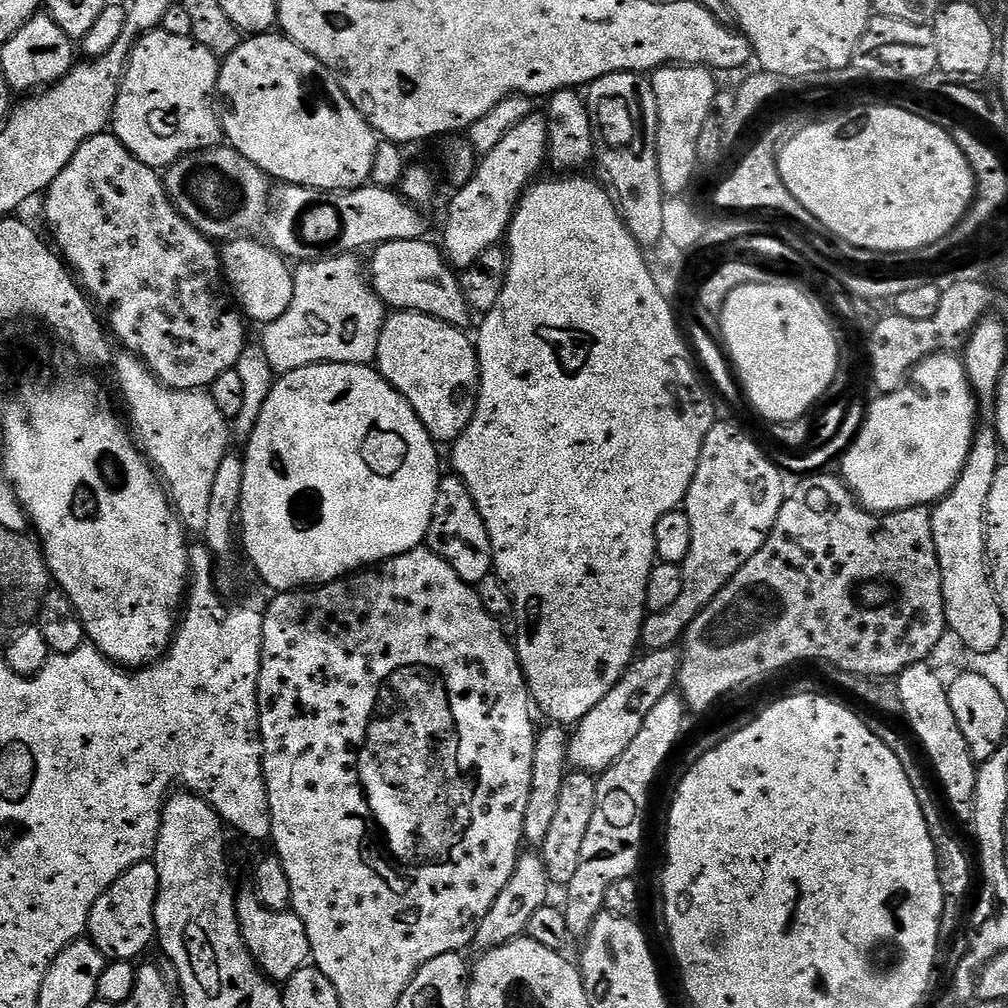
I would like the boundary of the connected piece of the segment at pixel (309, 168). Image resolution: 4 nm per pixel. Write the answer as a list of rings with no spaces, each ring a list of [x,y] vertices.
[[[252,34],[241,39],[238,50],[223,57],[220,65],[220,77],[216,83],[216,96],[222,105],[220,127],[227,147],[242,154],[242,158],[254,162],[254,166],[258,166],[258,170],[265,172],[273,181],[281,180],[279,183],[284,186],[297,184],[303,188],[316,188],[319,192],[351,192],[353,188],[363,188],[371,181],[378,134],[366,122],[363,114],[350,102],[350,98],[346,98],[346,94],[342,90],[342,86],[338,86],[334,74],[330,70],[326,70],[326,66],[322,66],[322,62],[318,62],[318,58],[314,58],[314,54],[302,50],[302,46],[298,46],[287,36],[283,34]]]

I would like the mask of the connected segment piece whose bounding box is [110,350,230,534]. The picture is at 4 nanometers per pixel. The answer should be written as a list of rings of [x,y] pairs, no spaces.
[[[117,351],[110,368],[111,371],[116,371],[120,392],[124,395],[125,402],[132,407],[130,424],[134,429],[135,439],[166,485],[177,516],[187,531],[201,533],[210,510],[214,477],[218,475],[218,466],[222,466],[225,456],[230,452],[229,421],[218,410],[211,391],[191,392],[167,388],[147,368],[144,361],[132,352]]]

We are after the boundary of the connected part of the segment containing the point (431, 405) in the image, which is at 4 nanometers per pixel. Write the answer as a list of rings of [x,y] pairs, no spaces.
[[[396,310],[385,319],[382,334],[378,338],[378,350],[374,361],[380,375],[410,402],[414,414],[422,426],[432,435],[432,439],[448,446],[455,442],[470,426],[476,409],[476,399],[480,393],[480,360],[476,356],[473,337],[462,328],[442,322],[421,312]]]

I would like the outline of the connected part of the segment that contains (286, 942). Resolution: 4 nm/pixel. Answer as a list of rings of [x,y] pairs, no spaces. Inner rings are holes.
[[[241,891],[236,897],[236,913],[238,926],[242,930],[242,938],[256,959],[260,971],[273,982],[283,982],[290,979],[300,968],[309,963],[312,955],[310,938],[306,934],[306,926],[302,926],[302,918],[289,910],[275,912],[270,910],[257,898],[255,891]]]

